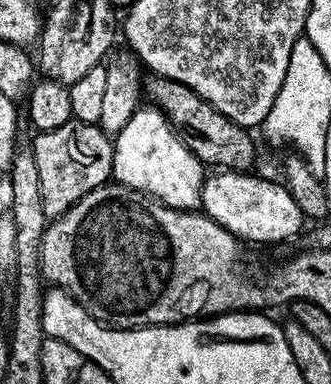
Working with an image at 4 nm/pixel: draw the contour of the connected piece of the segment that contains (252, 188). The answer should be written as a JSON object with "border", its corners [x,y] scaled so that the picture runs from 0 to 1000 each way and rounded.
{"border":[[[761,448],[644,453],[653,453],[644,464],[637,456],[616,466],[616,487],[604,495],[604,536],[613,555],[725,622],[728,633],[858,630],[921,596],[918,555],[900,531],[888,531],[888,510],[876,510],[876,500],[843,471],[807,474],[798,464],[770,464]]]}

